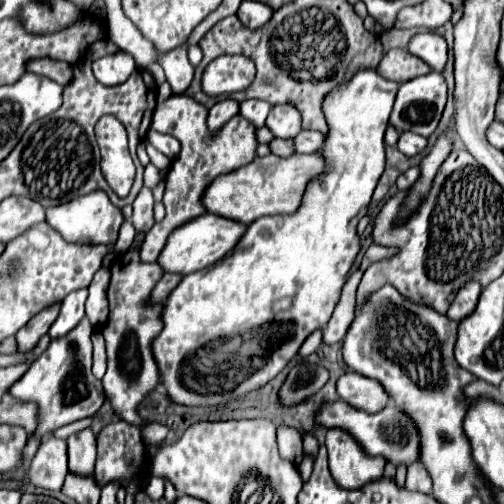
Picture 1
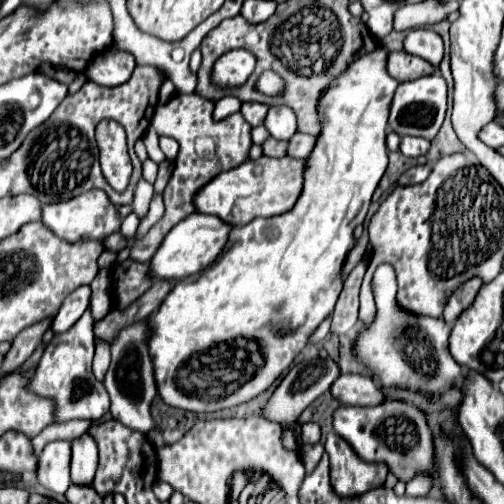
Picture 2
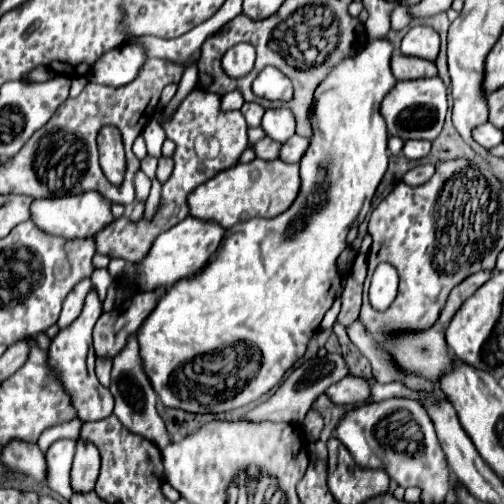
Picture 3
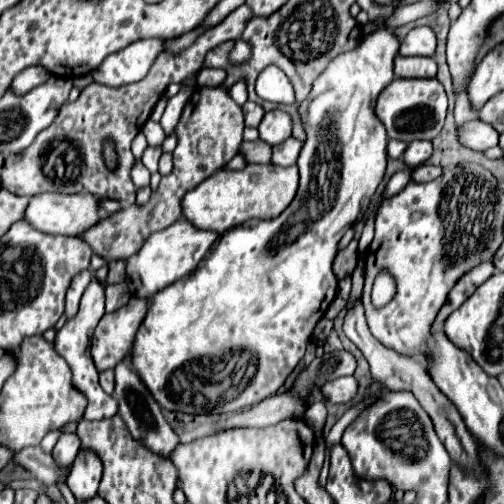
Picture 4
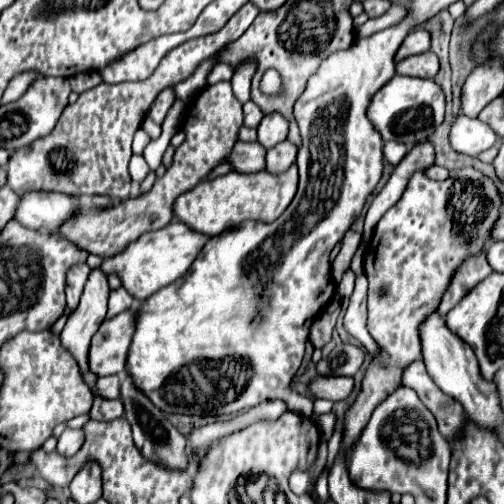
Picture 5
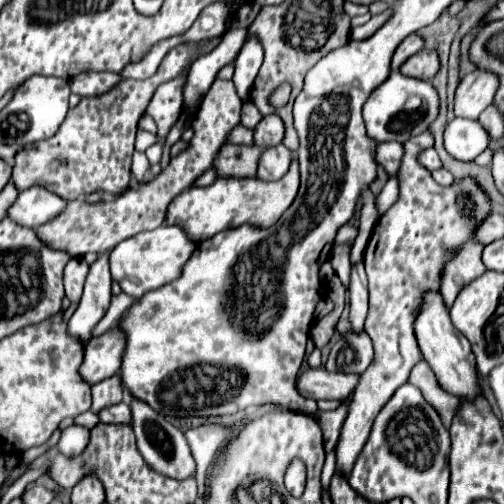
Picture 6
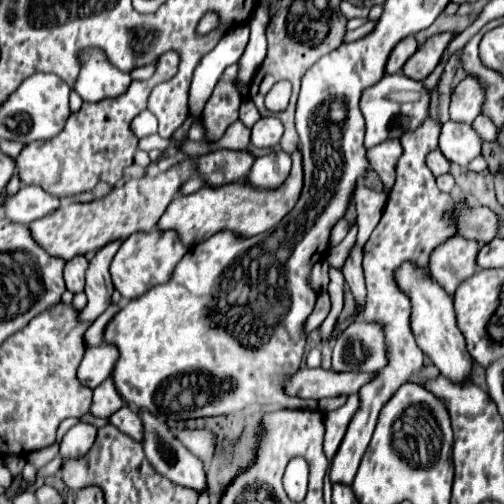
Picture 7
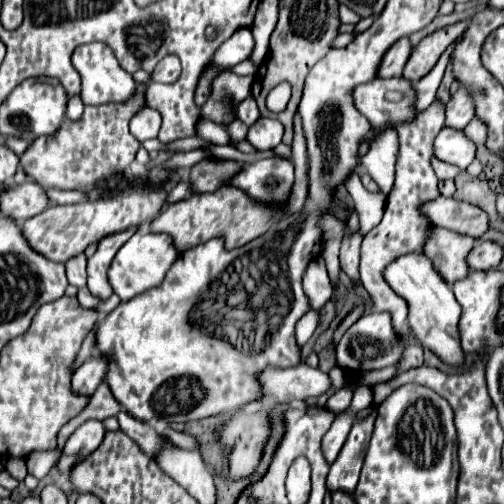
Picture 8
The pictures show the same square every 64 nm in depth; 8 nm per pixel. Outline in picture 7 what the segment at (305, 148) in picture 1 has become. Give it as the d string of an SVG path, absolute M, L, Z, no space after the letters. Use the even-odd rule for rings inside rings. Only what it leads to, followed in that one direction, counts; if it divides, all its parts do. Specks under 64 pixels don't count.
M284 150L266 154L256 158L250 174L246 176L246 182L252 184L254 188L264 188L264 190L274 190L278 186L284 184L284 180L290 174L290 154L286 154Z

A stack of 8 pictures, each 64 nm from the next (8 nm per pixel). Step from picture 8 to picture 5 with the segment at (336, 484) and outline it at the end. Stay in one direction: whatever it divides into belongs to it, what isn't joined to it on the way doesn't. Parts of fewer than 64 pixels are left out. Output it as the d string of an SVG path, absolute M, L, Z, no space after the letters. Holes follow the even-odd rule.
M468 168L466 180L446 180L436 182L430 180L422 170L414 172L408 180L408 186L398 200L396 206L392 206L374 228L374 236L370 240L370 252L366 246L364 252L364 272L368 276L370 288L368 288L368 332L376 340L380 352L372 362L368 364L362 380L360 394L356 396L354 404L348 408L344 416L344 428L342 428L342 452L350 454L352 446L360 438L364 426L368 424L374 408L384 402L398 386L404 374L404 368L420 358L420 336L418 326L420 320L432 310L438 308L440 296L444 294L444 288L448 288L448 280L452 278L452 272L456 266L464 262L472 252L478 252L488 242L488 232L492 230L492 224L496 222L496 216L500 214L502 198L490 178L480 174L474 168Z

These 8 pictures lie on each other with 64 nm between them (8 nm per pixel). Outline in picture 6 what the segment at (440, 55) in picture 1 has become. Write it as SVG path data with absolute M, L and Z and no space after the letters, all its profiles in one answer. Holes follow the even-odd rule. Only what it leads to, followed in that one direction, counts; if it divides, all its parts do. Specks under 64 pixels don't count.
M410 34L410 36L404 38L404 40L400 42L400 46L396 48L396 52L394 52L394 56L392 56L390 68L392 68L392 70L398 70L410 56L414 56L416 52L420 52L422 48L424 48L424 40L422 40L418 34Z

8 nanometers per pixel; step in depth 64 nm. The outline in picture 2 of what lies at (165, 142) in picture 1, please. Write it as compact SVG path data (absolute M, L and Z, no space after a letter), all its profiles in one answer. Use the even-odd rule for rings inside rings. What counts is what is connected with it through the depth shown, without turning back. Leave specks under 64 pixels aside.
M160 138L160 148L162 148L162 152L166 154L166 158L168 160L174 160L176 158L176 154L178 154L178 144L176 144L176 140L172 140L172 138Z

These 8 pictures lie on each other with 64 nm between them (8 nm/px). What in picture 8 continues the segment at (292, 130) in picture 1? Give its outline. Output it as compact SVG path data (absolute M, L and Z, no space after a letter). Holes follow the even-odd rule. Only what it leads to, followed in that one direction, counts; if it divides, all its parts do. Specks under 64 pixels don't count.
M260 118L248 128L246 140L256 150L272 150L282 142L284 126L276 118Z

